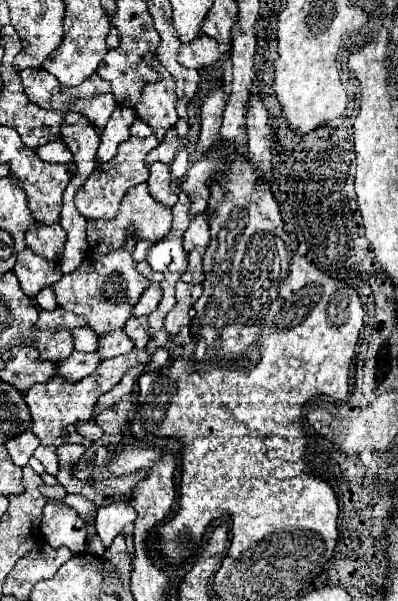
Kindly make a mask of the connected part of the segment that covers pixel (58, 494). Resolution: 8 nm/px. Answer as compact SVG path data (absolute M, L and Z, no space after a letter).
M56 483L56 485L52 485L52 487L42 485L42 487L40 487L40 491L42 491L42 495L44 495L44 499L46 499L46 501L58 501L58 503L62 503L62 501L64 501L64 497L68 495L68 493L66 493L66 489L62 489L58 483Z

